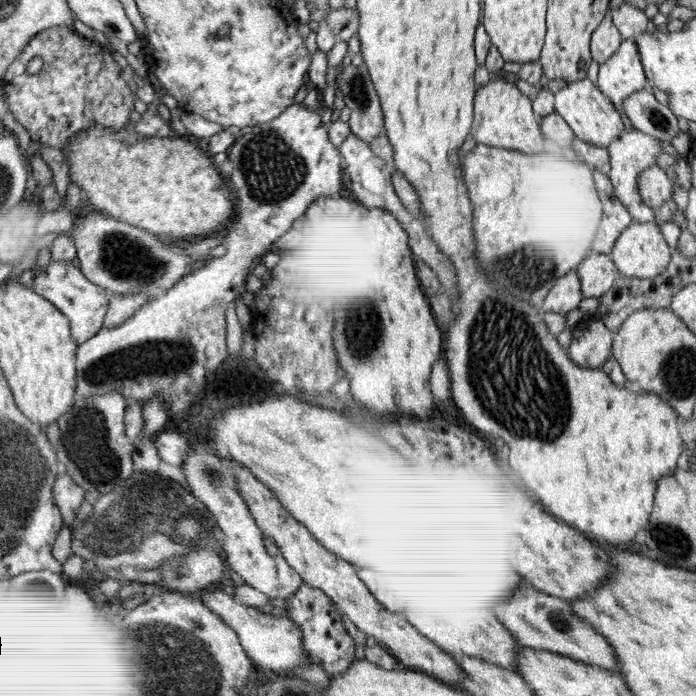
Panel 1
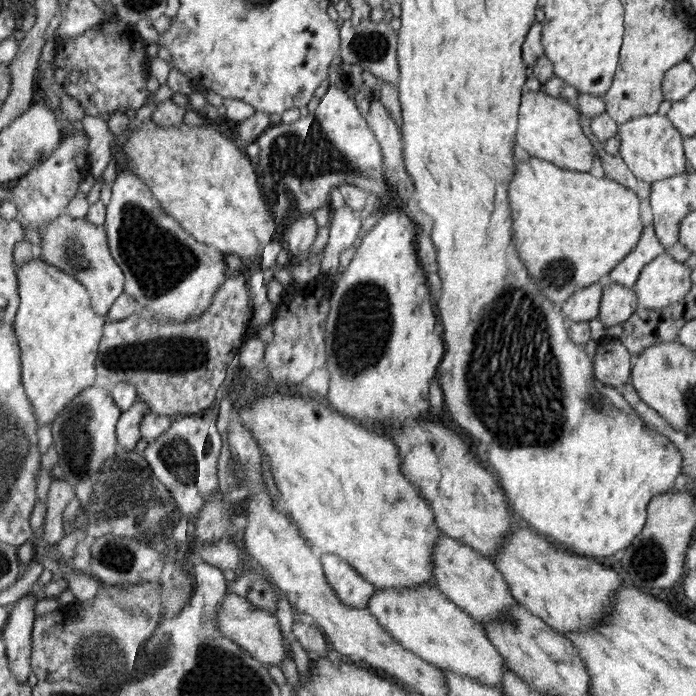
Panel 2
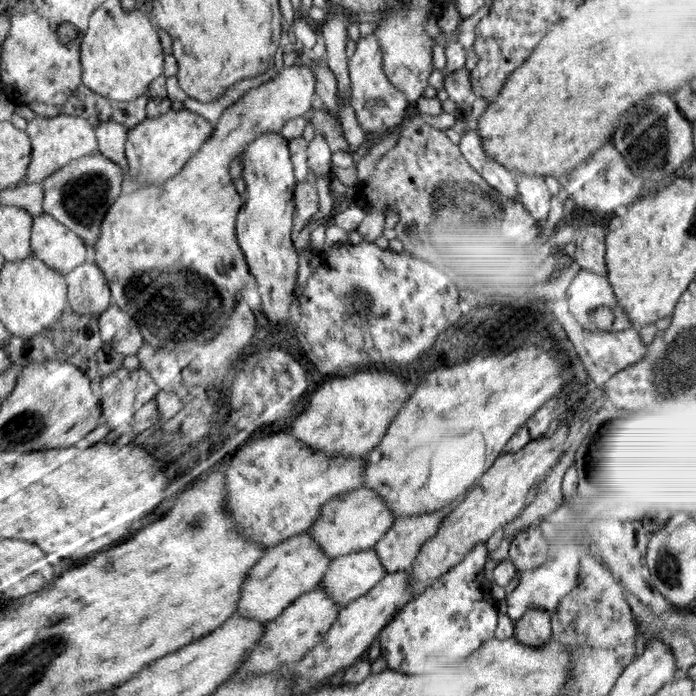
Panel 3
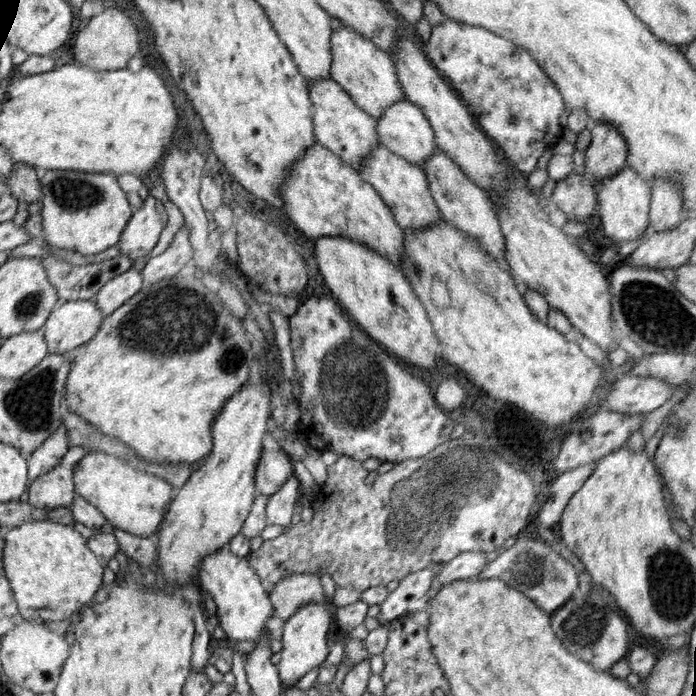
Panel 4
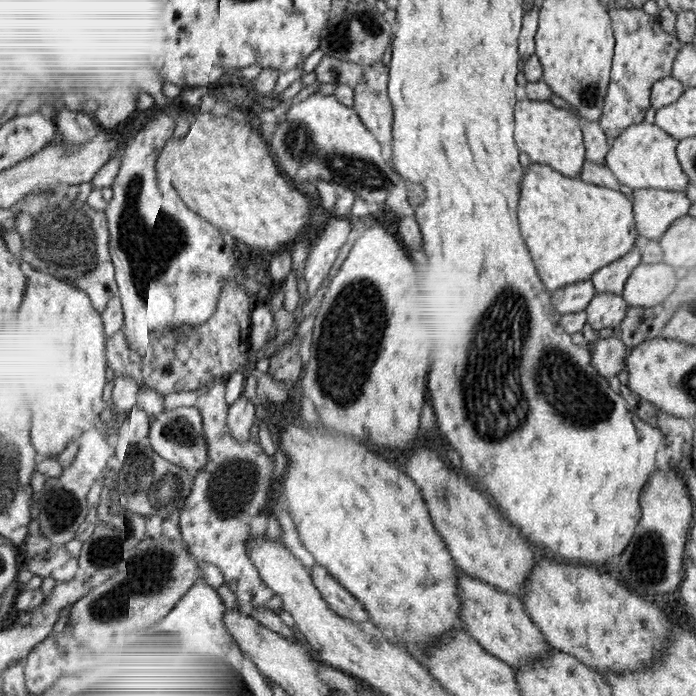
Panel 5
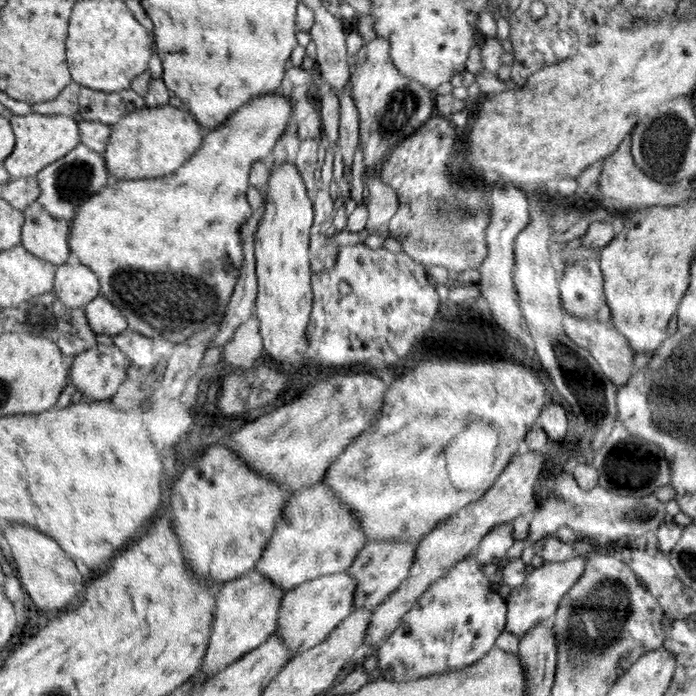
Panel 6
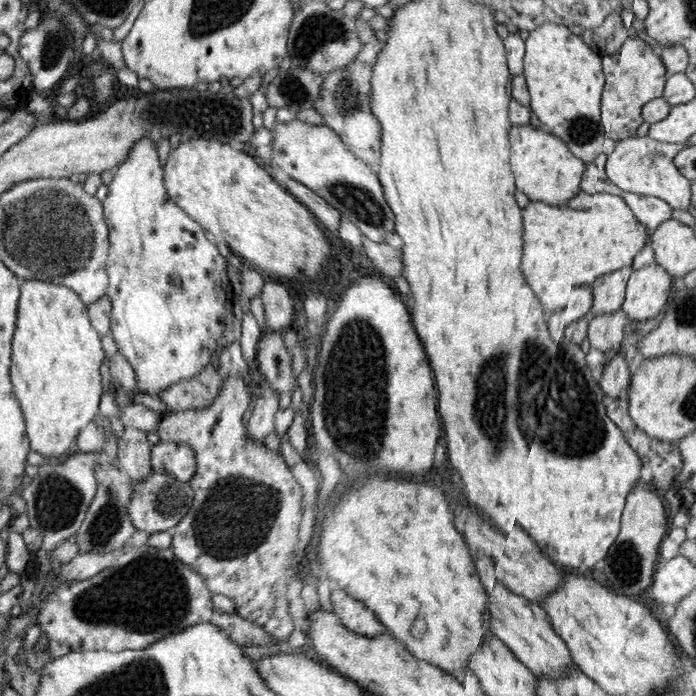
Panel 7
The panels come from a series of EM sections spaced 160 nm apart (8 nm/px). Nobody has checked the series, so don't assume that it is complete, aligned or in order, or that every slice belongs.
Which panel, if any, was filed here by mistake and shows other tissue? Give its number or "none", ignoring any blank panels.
none

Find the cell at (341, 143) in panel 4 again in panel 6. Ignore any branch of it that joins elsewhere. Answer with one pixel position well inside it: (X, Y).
(247, 614)

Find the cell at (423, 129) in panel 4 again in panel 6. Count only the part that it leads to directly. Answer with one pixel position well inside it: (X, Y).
(306, 618)

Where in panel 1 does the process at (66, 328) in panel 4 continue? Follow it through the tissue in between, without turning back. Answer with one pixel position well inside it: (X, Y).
(597, 273)

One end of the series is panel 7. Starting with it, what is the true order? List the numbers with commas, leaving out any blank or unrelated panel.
7, 5, 2, 1, 6, 3, 4

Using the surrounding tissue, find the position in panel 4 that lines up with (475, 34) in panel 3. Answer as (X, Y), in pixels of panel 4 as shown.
(392, 691)

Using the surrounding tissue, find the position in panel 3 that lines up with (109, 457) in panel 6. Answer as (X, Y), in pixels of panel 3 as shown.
(128, 478)

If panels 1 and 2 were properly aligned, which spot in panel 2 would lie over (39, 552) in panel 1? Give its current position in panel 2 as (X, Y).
(11, 524)

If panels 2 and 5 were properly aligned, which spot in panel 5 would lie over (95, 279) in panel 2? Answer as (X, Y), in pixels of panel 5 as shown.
(96, 277)

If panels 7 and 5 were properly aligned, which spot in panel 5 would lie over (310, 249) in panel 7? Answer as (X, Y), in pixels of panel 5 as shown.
(313, 233)

